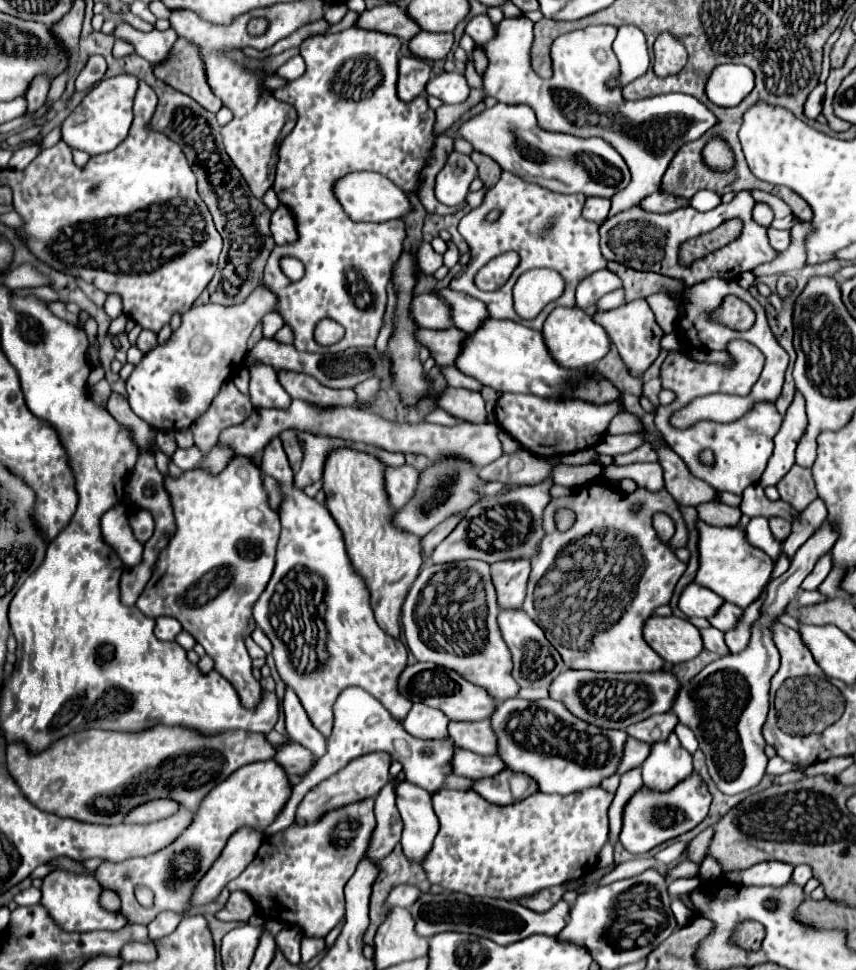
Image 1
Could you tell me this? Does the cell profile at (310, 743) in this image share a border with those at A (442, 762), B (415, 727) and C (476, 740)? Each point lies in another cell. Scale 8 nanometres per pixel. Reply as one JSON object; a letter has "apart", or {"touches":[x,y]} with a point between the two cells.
{"A":{"touches":[325,750]},"B":"apart","C":"apart"}

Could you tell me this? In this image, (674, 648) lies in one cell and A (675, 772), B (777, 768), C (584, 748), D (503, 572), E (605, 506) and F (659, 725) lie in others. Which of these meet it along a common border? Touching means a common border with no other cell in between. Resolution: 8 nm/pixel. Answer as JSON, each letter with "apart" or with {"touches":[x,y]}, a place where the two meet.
{"A":"apart","B":"apart","C":"apart","D":"apart","E":{"touches":[650,645]},"F":"apart"}

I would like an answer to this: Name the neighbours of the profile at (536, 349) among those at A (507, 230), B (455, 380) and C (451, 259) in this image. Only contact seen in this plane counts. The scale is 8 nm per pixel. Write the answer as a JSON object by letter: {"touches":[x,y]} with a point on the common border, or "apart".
{"A":{"touches":[516,322]},"B":{"touches":[469,375]},"C":"apart"}

